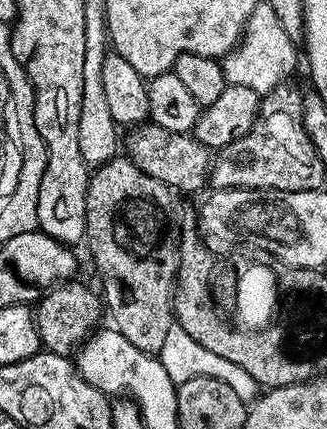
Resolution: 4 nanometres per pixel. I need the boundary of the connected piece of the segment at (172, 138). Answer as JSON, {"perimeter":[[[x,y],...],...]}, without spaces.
{"perimeter":[[[150,122],[136,125],[128,132],[123,142],[126,157],[145,174],[180,193],[195,192],[208,183],[212,161],[210,149],[197,142],[190,133],[165,130]]]}

